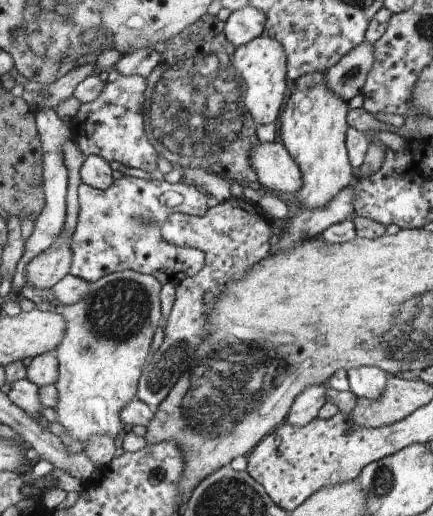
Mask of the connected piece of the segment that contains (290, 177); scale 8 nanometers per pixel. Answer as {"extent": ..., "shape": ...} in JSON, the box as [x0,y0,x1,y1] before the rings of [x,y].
{"extent":[251,141,303,193],"shape":[[[282,141],[260,143],[251,151],[251,165],[263,190],[297,193],[303,189],[303,172]]]}

